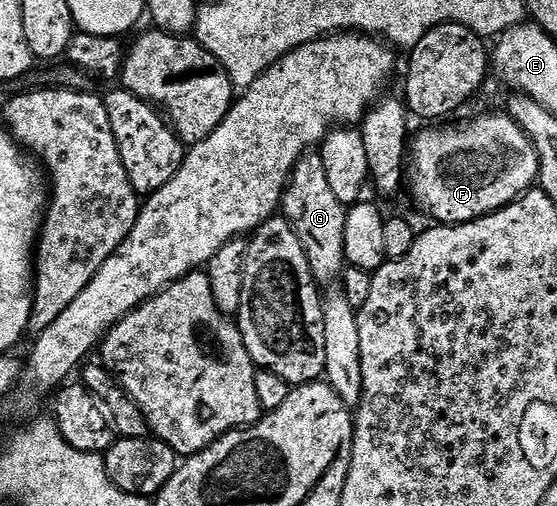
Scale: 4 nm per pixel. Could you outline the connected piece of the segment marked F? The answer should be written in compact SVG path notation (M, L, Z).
M507 112L492 113L489 117L476 117L457 129L424 127L410 141L410 189L412 197L441 225L461 225L477 221L487 213L496 213L537 184L540 160L530 138L518 127Z

